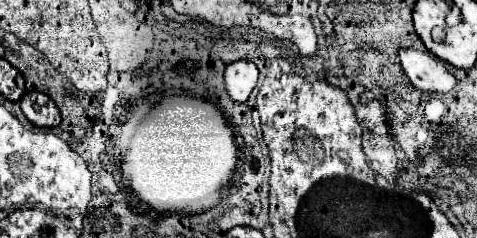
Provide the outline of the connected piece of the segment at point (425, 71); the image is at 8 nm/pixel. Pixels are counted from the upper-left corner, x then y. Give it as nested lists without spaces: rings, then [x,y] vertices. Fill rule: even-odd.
[[[400,48],[398,58],[412,86],[422,92],[450,92],[452,86],[456,86],[454,74],[450,74],[444,62],[430,52]]]

